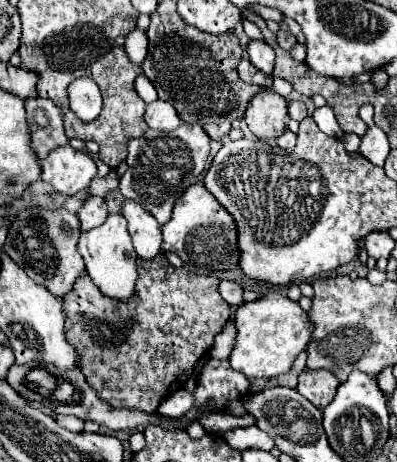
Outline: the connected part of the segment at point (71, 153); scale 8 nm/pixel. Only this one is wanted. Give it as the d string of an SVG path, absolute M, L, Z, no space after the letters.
M65 145L65 147L57 147L53 149L43 161L41 161L41 179L51 183L55 191L63 193L63 195L75 195L79 191L85 191L91 183L91 179L97 175L97 165L95 161L85 153L85 151L75 151L73 147Z

